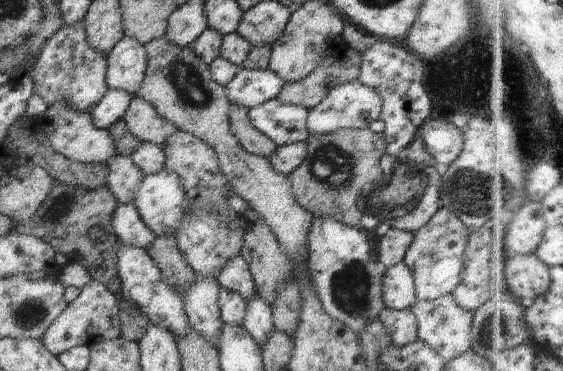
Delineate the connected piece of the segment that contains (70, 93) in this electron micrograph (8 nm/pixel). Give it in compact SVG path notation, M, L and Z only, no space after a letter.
M76 22L70 26L62 25L62 28L46 41L36 58L29 68L30 78L33 93L40 96L44 102L65 98L78 112L90 114L109 89L106 82L106 54L98 52L88 44L83 22Z

